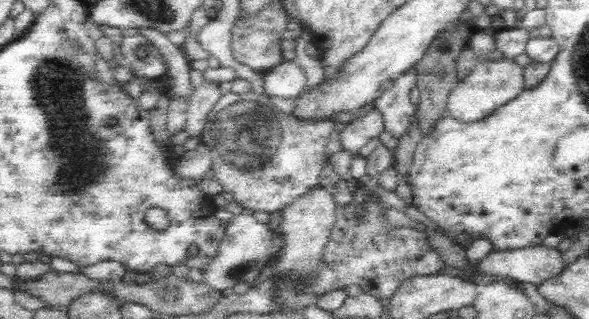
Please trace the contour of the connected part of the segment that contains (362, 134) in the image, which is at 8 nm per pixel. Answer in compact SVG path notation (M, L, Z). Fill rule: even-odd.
M374 108L358 121L345 124L339 134L339 147L351 155L359 154L364 143L375 138L383 129L383 117Z

